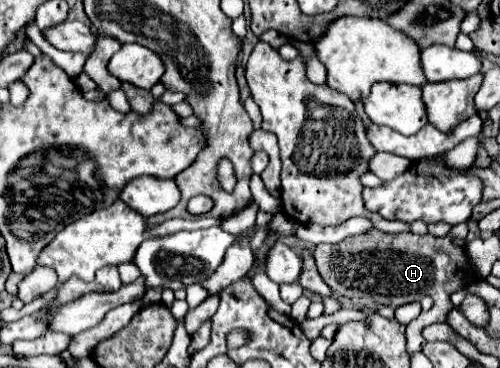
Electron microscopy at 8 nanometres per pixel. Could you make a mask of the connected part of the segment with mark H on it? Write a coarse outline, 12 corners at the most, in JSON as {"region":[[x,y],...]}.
{"region":[[370,229],[314,259],[338,297],[434,307],[408,324],[408,351],[446,321],[474,271],[454,239]]}

